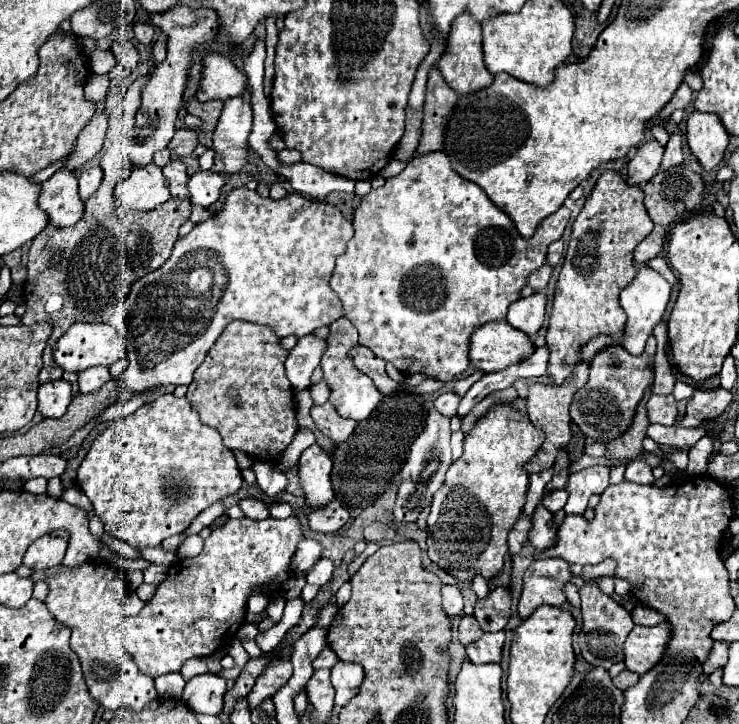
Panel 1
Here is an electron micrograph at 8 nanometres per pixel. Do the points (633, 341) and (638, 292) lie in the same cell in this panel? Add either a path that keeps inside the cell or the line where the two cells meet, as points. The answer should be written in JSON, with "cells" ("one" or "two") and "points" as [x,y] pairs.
{"cells":"one","points":[[641,316]]}

